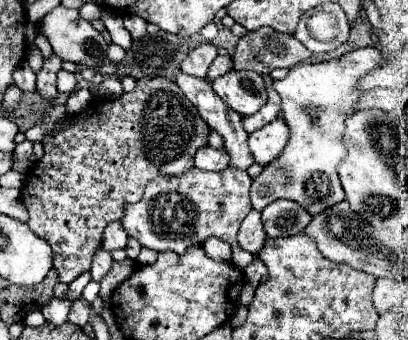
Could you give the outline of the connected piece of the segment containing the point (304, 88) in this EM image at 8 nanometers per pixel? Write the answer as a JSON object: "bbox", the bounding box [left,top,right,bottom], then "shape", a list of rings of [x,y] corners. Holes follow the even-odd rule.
{"bbox":[250,48,384,214],"shape":[[[356,48],[346,52],[336,60],[316,62],[316,64],[300,64],[288,72],[286,78],[276,80],[274,88],[282,98],[282,118],[290,128],[290,140],[284,152],[264,170],[258,178],[252,180],[250,200],[252,208],[262,212],[270,202],[282,196],[290,196],[290,200],[298,202],[310,214],[318,214],[336,202],[344,200],[344,190],[336,168],[340,160],[346,156],[344,144],[344,120],[356,112],[356,104],[364,90],[358,86],[360,78],[380,66],[384,60],[382,50],[378,48]],[[312,178],[312,196],[308,190]]]}

